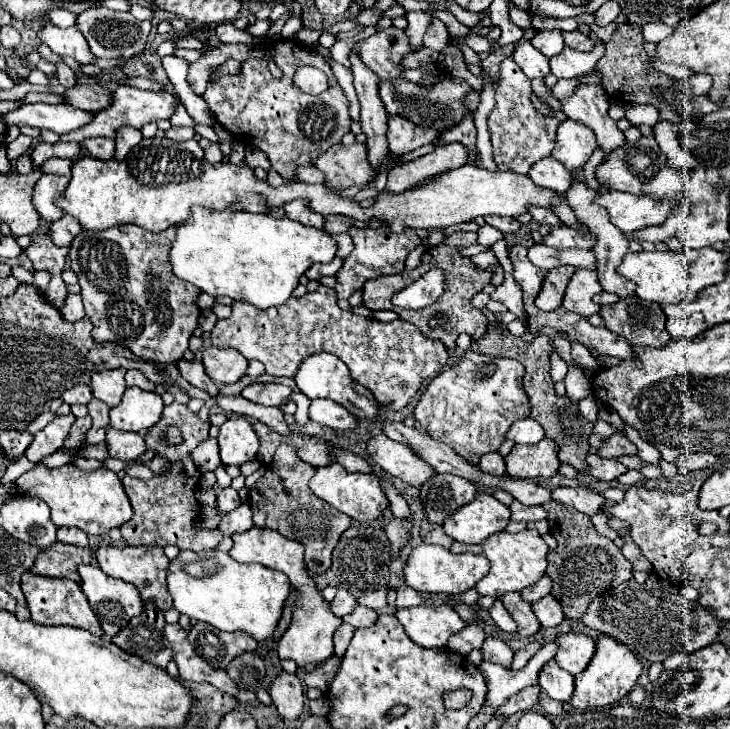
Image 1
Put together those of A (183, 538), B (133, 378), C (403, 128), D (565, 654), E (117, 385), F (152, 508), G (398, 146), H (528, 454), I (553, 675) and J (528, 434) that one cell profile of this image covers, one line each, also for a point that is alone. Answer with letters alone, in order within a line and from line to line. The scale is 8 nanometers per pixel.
A F
B
C G
D
E
H
I
J

